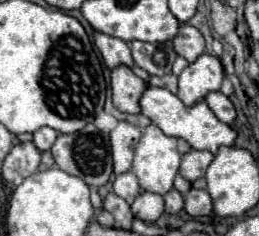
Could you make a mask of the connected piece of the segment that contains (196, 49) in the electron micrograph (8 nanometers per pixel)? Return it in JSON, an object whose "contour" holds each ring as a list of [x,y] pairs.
{"contour":[[[182,23],[180,29],[178,29],[178,35],[174,37],[174,51],[184,57],[188,63],[196,61],[196,57],[200,57],[204,53],[204,37],[202,33],[188,25],[188,23]]]}

